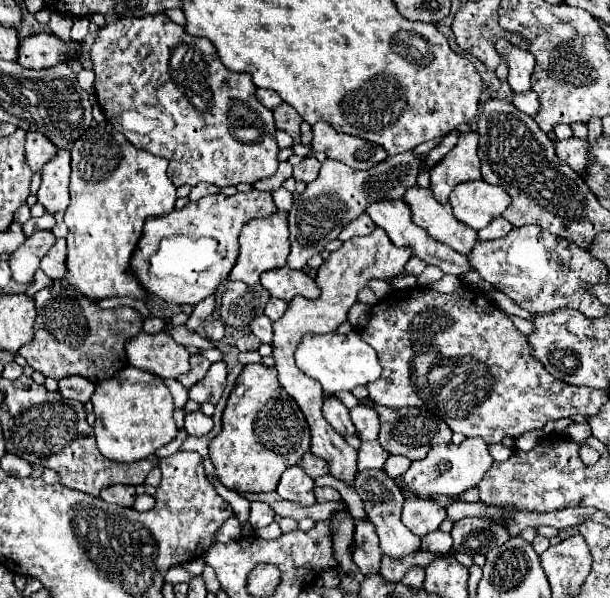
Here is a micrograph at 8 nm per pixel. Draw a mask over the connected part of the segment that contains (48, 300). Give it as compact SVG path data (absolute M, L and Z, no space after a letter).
M63 285L41 289L35 293L33 301L37 309L33 327L35 337L27 347L21 347L19 355L23 355L35 371L53 379L83 375L97 383L113 377L127 365L125 343L139 335L143 327L143 317L137 309L117 307L105 311L97 303L79 295L73 287Z

